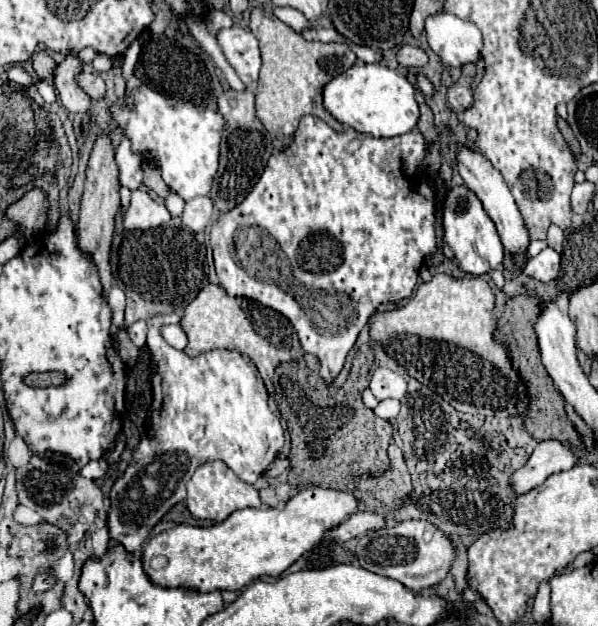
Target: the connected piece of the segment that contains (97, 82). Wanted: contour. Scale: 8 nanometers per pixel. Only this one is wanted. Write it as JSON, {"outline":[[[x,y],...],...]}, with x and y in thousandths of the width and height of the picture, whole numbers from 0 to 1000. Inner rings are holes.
{"outline":[[[140,115],[127,121],[127,131],[130,137],[154,157],[174,157],[174,147],[177,147],[177,137],[174,137],[174,128],[167,118],[151,118],[151,115]]]}

